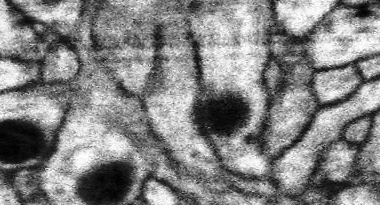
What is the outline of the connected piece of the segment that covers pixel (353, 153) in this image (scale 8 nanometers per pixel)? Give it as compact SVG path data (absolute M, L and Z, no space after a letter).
M339 140L324 149L319 161L318 170L325 173L325 177L331 182L353 182L354 167L357 161L359 145Z

